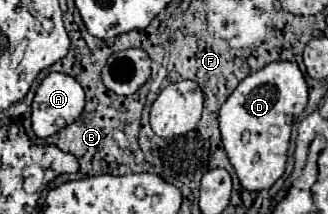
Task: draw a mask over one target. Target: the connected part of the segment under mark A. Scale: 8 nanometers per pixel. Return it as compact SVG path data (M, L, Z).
M50 73L36 89L32 103L32 129L46 139L74 123L84 109L82 85L66 73Z

